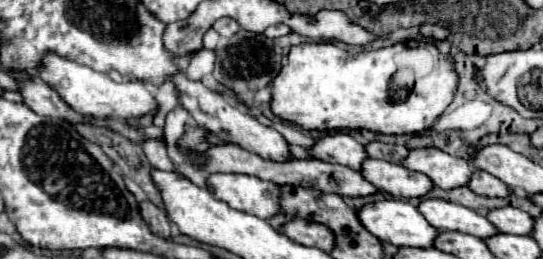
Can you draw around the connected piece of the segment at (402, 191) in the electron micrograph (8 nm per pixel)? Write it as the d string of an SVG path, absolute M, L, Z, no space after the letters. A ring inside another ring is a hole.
M369 158L369 162L365 162L361 174L379 190L389 192L397 198L421 198L433 188L433 182L425 174L413 172L401 164L381 162L375 158Z

